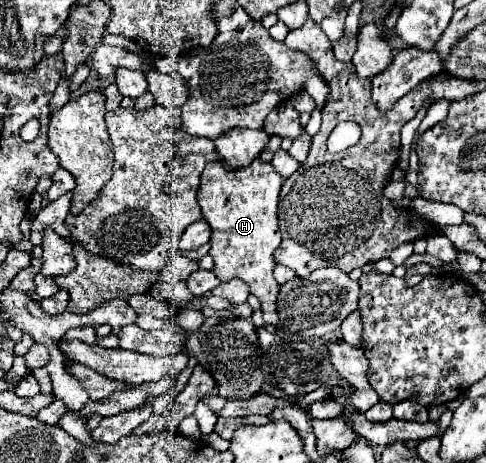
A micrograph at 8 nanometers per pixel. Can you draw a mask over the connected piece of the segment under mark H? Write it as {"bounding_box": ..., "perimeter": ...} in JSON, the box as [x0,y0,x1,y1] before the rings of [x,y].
{"bounding_box":[197,158,283,324],"perimeter":[[[221,158],[209,162],[201,174],[201,186],[197,192],[197,200],[203,212],[203,218],[209,222],[213,234],[211,234],[211,256],[215,262],[213,272],[219,276],[219,280],[231,280],[231,278],[241,278],[253,296],[259,298],[261,302],[261,312],[267,324],[277,324],[277,310],[275,310],[275,298],[277,298],[277,288],[279,284],[273,278],[273,252],[281,244],[281,232],[277,228],[277,198],[281,190],[283,178],[275,172],[273,164],[263,162],[261,158],[253,160],[245,168],[229,168]]]}

